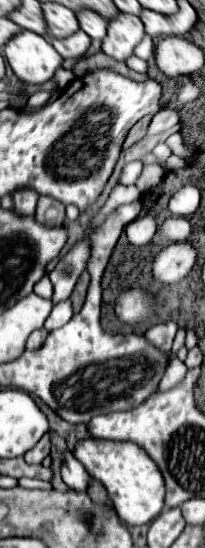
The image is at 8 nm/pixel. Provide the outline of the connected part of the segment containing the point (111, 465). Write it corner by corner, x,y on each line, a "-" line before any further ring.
85,438
77,440
73,456
85,466
89,476
101,482
107,490
107,496
121,522
129,526
149,524
157,514
163,512
165,504
165,482
157,464
133,442
111,442

